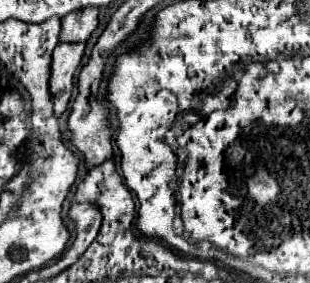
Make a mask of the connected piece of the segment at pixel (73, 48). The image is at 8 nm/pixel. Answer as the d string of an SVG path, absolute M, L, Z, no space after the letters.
M59 43L53 51L51 65L51 99L55 105L55 115L59 117L71 99L75 71L81 65L85 53L85 43Z

